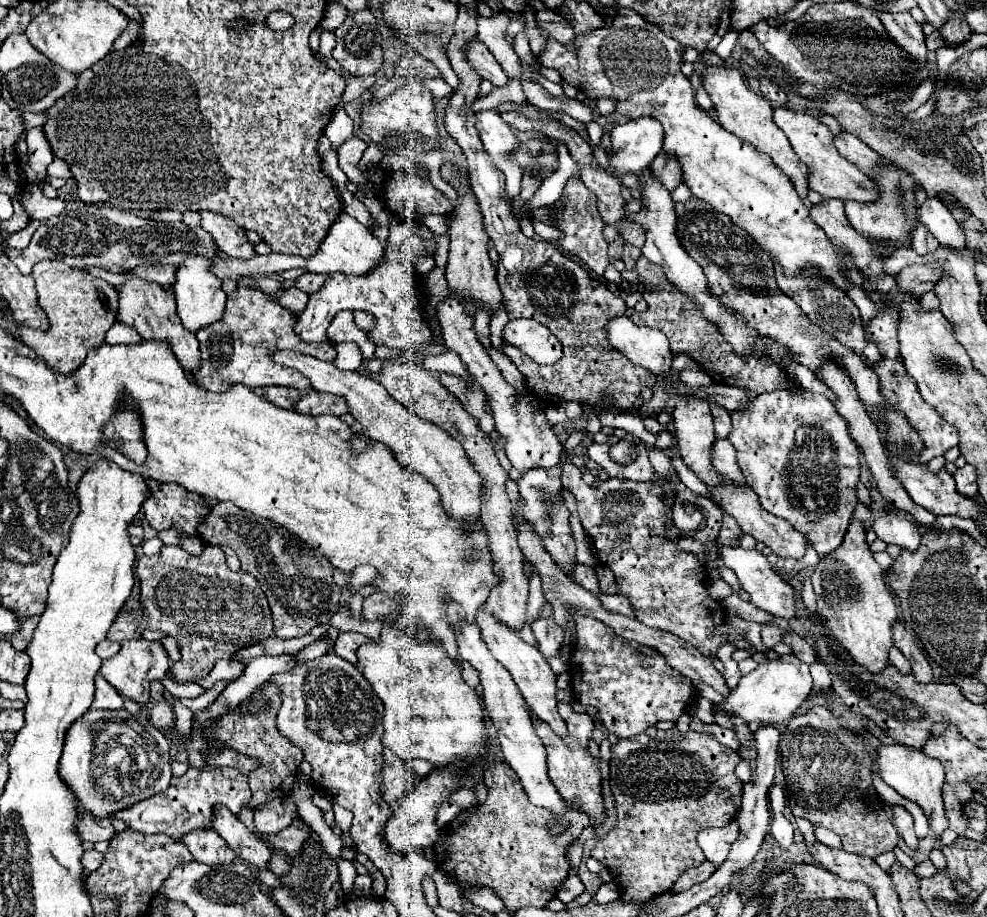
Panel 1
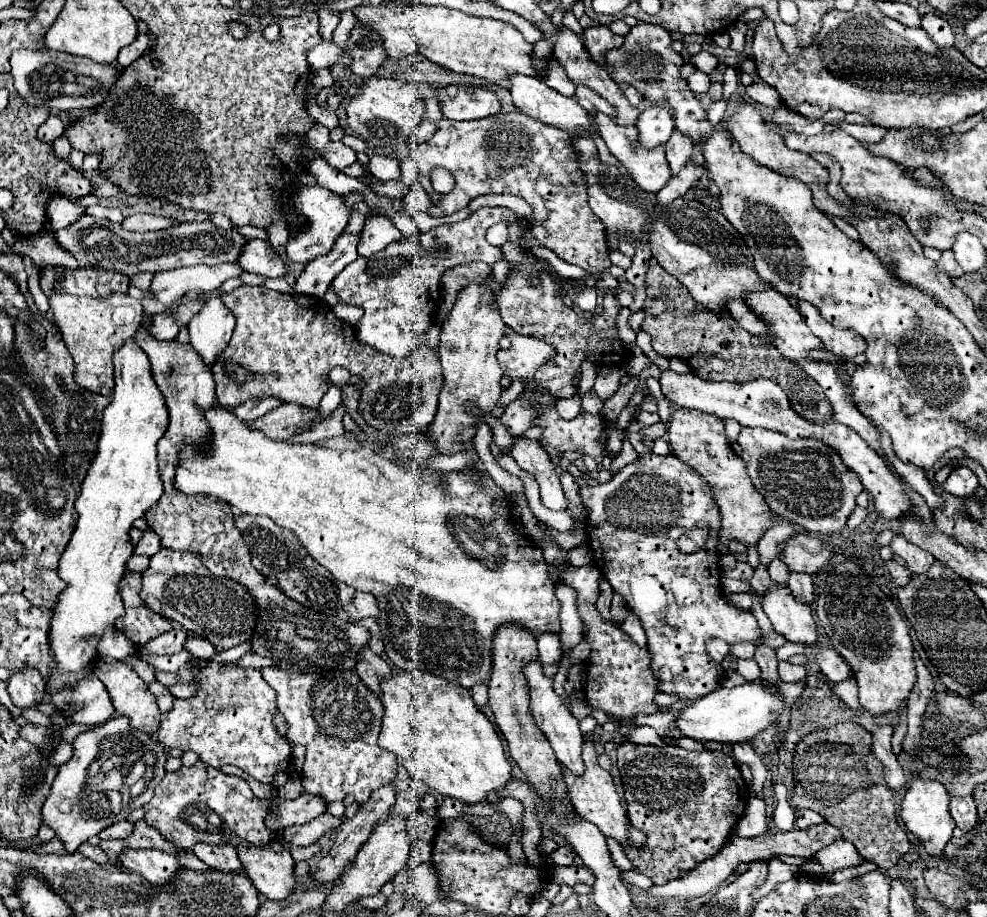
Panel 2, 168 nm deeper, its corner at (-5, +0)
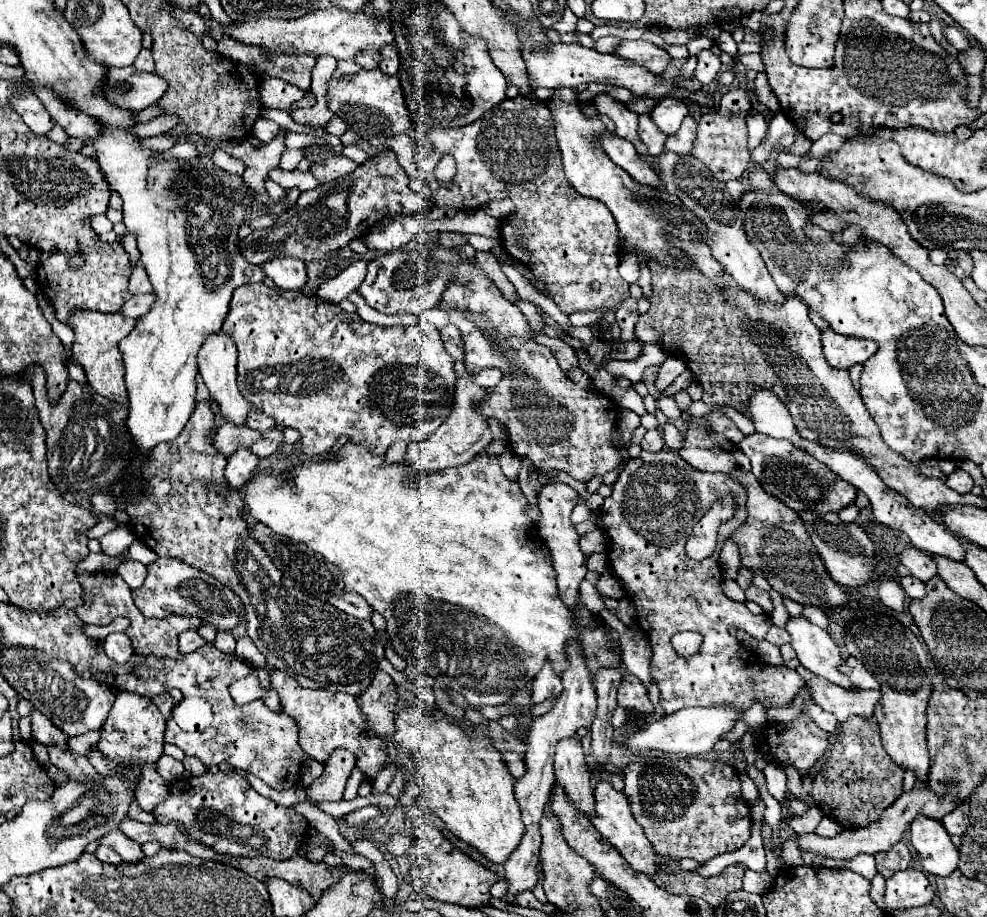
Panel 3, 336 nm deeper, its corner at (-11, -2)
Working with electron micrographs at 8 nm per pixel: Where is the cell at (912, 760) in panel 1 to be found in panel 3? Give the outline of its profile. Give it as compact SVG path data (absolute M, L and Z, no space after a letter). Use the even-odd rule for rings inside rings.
M918 815L910 825L910 843L920 855L926 873L948 877L958 869L958 849L940 821Z

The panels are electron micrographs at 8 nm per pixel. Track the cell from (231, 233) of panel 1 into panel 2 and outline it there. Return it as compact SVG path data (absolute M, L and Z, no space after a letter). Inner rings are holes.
M246 239L246 245L238 257L238 265L242 265L244 271L264 277L282 277L286 273L282 257L268 245L268 241L260 239Z

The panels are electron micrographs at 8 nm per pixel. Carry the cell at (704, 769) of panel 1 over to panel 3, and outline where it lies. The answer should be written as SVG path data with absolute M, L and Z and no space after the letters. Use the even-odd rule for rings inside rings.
M640 757L640 761L626 767L624 781L624 795L632 807L634 819L644 827L646 837L660 855L668 855L672 859L692 857L700 863L706 863L720 853L740 849L750 839L750 809L740 793L738 771L726 763L678 757Z

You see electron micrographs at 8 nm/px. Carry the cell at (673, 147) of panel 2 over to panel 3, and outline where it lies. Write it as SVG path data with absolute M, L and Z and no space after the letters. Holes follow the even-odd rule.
M688 115L682 121L682 127L674 135L666 137L666 149L674 151L678 155L688 155L690 149L692 149L694 139L696 139L696 121Z

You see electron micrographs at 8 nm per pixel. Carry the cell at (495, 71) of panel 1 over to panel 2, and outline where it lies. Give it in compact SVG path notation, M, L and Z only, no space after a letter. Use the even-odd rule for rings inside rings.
M512 73L510 77L506 77L506 81L510 83L510 93L512 93L512 101L514 101L514 105L516 105L518 109L522 109L522 113L526 113L528 117L538 119L538 121L548 123L548 125L554 125L554 127L558 127L558 129L564 129L564 131L570 133L570 135L576 135L576 129L578 129L578 127L584 127L584 129L592 129L592 131L596 131L596 129L592 127L592 123L590 123L590 113L584 111L584 109L578 105L578 101L576 101L574 97L564 97L564 95L560 95L558 91L550 89L544 81L540 81L540 79L536 79L536 77L520 75L520 73Z

